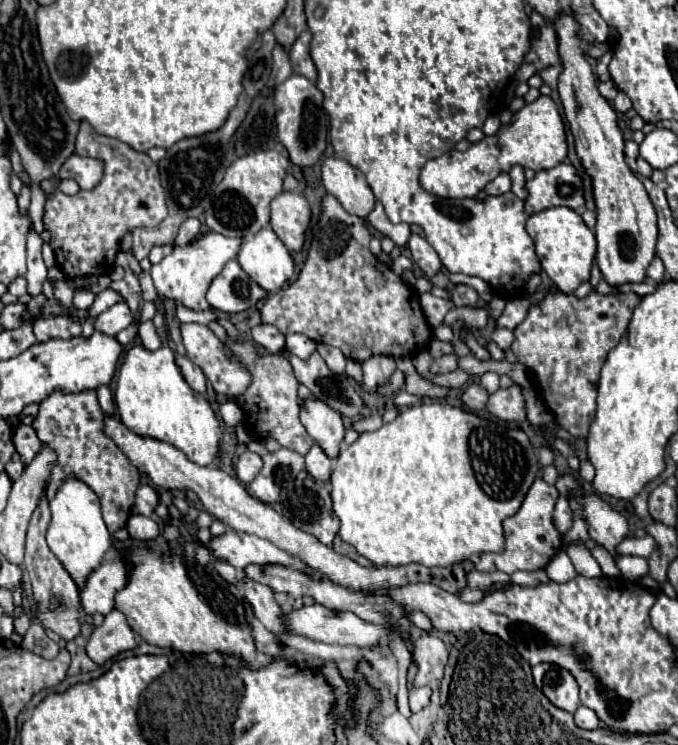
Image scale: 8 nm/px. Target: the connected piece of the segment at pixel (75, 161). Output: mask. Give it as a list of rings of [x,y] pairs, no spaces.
[[[72,155],[62,167],[60,167],[60,179],[74,179],[80,189],[92,189],[102,179],[102,163],[98,159],[78,157]]]

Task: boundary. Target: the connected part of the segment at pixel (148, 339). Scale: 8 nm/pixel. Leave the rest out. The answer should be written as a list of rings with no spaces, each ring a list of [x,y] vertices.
[[[144,321],[140,323],[140,339],[142,339],[142,345],[148,347],[148,351],[156,351],[162,347],[162,339],[156,335],[156,329],[154,329],[154,323],[152,321]]]

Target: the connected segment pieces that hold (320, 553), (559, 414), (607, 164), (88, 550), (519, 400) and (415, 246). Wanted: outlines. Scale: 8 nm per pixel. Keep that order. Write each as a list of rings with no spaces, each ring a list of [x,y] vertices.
[[[106,417],[104,419],[104,431],[106,431],[108,437],[112,437],[116,441],[120,451],[138,467],[138,471],[146,473],[152,479],[154,485],[158,485],[162,489],[170,489],[170,491],[174,491],[174,489],[192,489],[198,495],[198,499],[202,501],[204,509],[212,517],[220,519],[228,529],[238,531],[238,533],[252,533],[252,535],[258,535],[262,539],[272,541],[276,547],[298,555],[310,567],[326,573],[338,585],[352,587],[352,589],[376,589],[376,587],[382,587],[382,585],[400,587],[400,585],[406,585],[406,583],[434,583],[434,585],[442,587],[448,593],[458,593],[466,587],[466,573],[460,565],[424,567],[424,565],[418,565],[418,563],[410,563],[410,565],[402,565],[402,567],[380,567],[380,569],[360,567],[352,559],[348,559],[344,555],[338,555],[336,551],[322,545],[314,535],[296,529],[288,519],[284,519],[270,505],[266,505],[260,499],[254,499],[252,495],[248,495],[248,491],[240,485],[240,481],[232,479],[228,473],[224,473],[216,467],[196,465],[190,459],[186,459],[186,455],[182,451],[174,449],[172,445],[160,443],[160,441],[154,441],[154,439],[144,439],[144,437],[132,433],[116,417]]]
[[[548,293],[546,299],[534,305],[528,317],[514,329],[516,339],[510,347],[512,353],[536,375],[542,399],[560,427],[578,439],[588,435],[596,415],[596,387],[606,355],[624,335],[632,309],[638,303],[640,297],[636,293],[610,297],[588,293],[582,299],[566,293]]]
[[[560,15],[554,27],[558,33],[558,51],[564,65],[558,81],[564,115],[574,135],[576,153],[594,183],[594,199],[598,209],[596,263],[604,281],[612,287],[624,283],[642,283],[646,269],[656,255],[656,211],[648,199],[648,193],[644,191],[644,185],[624,161],[624,137],[618,129],[618,115],[598,93],[588,57],[584,55],[584,45],[578,37],[576,19]]]
[[[68,477],[66,483],[58,489],[54,501],[50,501],[50,511],[52,521],[46,533],[48,547],[80,589],[80,583],[88,579],[88,575],[102,563],[106,551],[112,547],[112,535],[104,525],[98,495],[86,483],[78,481],[76,477]]]
[[[518,385],[498,389],[496,393],[492,393],[486,409],[502,421],[526,421],[526,403],[522,397],[522,389]]]
[[[412,235],[408,247],[410,247],[412,259],[416,261],[416,265],[418,265],[428,277],[432,277],[434,273],[438,273],[438,271],[442,269],[442,261],[440,261],[438,253],[432,249],[432,245],[430,245],[424,237]]]

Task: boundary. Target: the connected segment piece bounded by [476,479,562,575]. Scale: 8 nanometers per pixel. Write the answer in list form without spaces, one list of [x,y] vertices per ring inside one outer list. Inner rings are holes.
[[[536,479],[530,487],[520,511],[504,521],[504,533],[506,533],[506,549],[500,553],[484,553],[480,561],[476,563],[476,571],[480,573],[494,573],[502,571],[506,575],[512,575],[514,571],[538,571],[548,565],[548,561],[554,557],[554,553],[562,547],[562,535],[554,527],[554,505],[558,501],[556,487],[546,485],[542,479]]]

